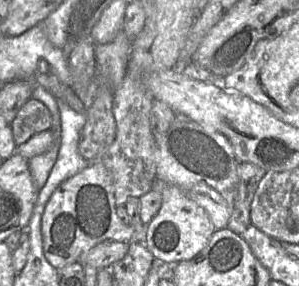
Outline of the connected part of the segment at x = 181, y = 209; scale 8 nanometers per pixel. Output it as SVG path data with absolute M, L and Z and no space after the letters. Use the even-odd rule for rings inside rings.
M155 180L154 189L162 196L162 204L144 230L144 244L155 259L169 264L193 259L209 242L216 228L207 212L179 187Z

